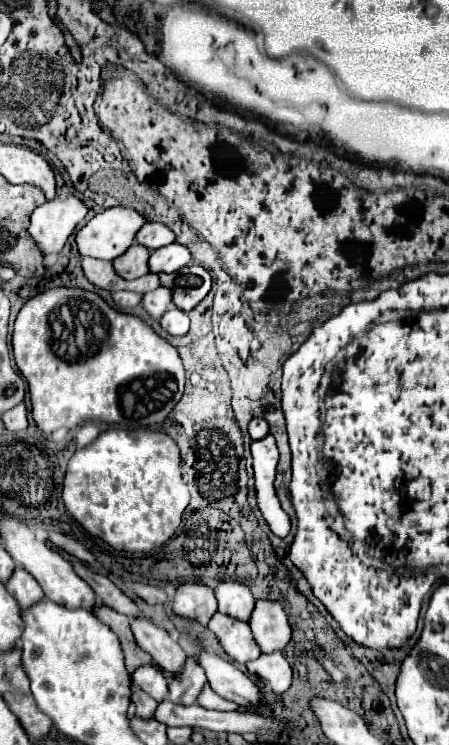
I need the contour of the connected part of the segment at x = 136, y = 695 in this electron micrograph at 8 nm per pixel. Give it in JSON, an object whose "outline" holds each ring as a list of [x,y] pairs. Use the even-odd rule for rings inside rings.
{"outline":[[[131,681],[131,693],[133,693],[133,703],[137,705],[137,717],[141,717],[141,719],[153,719],[153,711],[155,711],[155,707],[157,707],[157,701],[155,699],[151,699],[139,685],[135,685],[133,681]]]}

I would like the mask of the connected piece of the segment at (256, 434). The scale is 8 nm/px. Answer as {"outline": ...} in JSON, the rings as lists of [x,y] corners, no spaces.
{"outline":[[[251,419],[249,423],[251,439],[263,439],[269,435],[269,423],[265,419]]]}

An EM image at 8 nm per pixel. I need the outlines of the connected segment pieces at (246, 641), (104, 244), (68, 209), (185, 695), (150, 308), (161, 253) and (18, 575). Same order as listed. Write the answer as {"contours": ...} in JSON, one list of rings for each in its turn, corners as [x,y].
{"contours":[[[[217,611],[209,621],[209,629],[217,635],[221,647],[233,661],[245,665],[247,661],[253,661],[261,655],[261,649],[257,647],[245,621]]],[[[111,207],[97,213],[79,233],[77,247],[81,255],[113,261],[123,255],[135,241],[137,231],[147,219],[131,207]]],[[[55,197],[33,211],[29,235],[35,239],[45,255],[59,253],[85,215],[87,205],[79,197]]],[[[187,657],[185,671],[181,673],[181,677],[169,683],[169,699],[179,705],[193,705],[205,683],[207,683],[207,677],[199,661],[195,657]]],[[[157,287],[155,291],[149,291],[143,295],[143,307],[149,315],[159,319],[171,305],[171,299],[173,299],[173,295],[171,295],[169,287]]],[[[171,243],[167,247],[151,251],[149,269],[151,273],[175,273],[191,263],[191,253],[181,243]]],[[[15,567],[13,575],[7,581],[7,591],[17,599],[17,603],[19,603],[21,609],[31,607],[41,597],[45,597],[43,591],[41,591],[41,587],[39,587],[39,583],[23,567]]]]}

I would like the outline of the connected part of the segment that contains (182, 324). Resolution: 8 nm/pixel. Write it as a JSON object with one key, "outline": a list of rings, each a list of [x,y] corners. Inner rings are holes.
{"outline":[[[171,307],[163,317],[161,317],[161,327],[169,335],[185,335],[189,331],[189,317],[185,311]]]}

